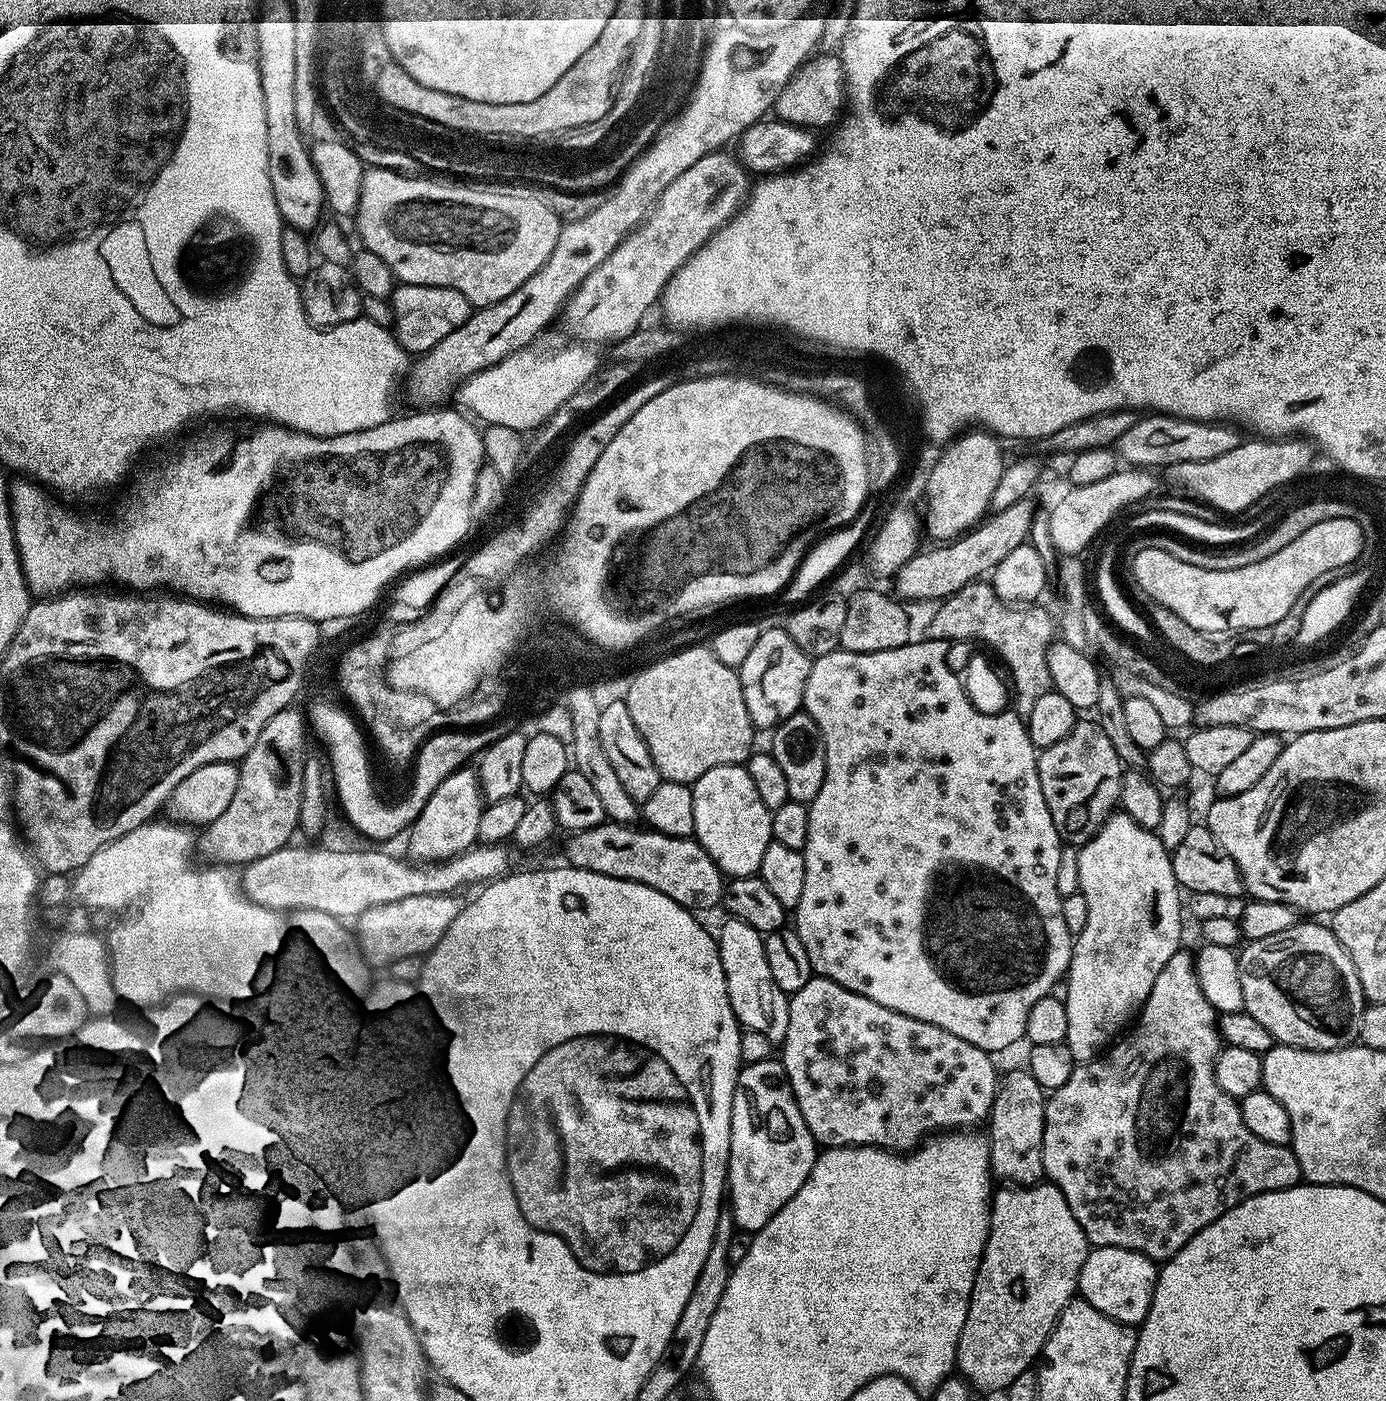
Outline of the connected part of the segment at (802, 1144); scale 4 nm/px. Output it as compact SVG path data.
M773 1058L744 1064L734 1090L726 1181L735 1227L749 1234L762 1230L810 1178L817 1155L818 1145L798 1110L783 1063Z

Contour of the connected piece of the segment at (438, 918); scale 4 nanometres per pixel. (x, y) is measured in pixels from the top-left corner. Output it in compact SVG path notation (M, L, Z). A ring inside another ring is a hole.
M418 894L400 901L370 906L358 917L360 947L368 958L384 966L392 965L398 958L410 958L431 952L432 947L442 938L442 934L450 930L450 922L458 918L462 904L455 898L452 894Z

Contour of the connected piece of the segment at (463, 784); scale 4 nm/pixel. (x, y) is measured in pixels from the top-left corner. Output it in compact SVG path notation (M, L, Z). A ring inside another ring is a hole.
M475 767L459 768L426 802L422 814L410 826L407 833L408 848L420 862L449 860L452 856L465 852L480 840L478 822L486 807L486 797L482 791L482 777Z

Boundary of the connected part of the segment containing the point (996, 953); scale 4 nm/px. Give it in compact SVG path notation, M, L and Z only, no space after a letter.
M927 638L921 640L921 644L909 642L894 650L878 650L877 652L837 650L812 660L812 669L810 678L806 682L802 708L810 718L814 718L814 722L818 722L818 730L822 730L822 738L826 742L826 778L822 782L822 790L818 790L818 798L814 798L808 805L810 830L806 834L806 846L802 849L806 866L806 886L802 886L802 898L794 909L794 916L796 916L794 930L798 934L798 938L802 938L802 946L806 946L806 954L810 958L810 966L815 975L830 978L834 982L846 986L846 990L854 990L858 994L870 998L870 1002L878 1002L878 1006L886 1006L898 1014L906 1014L910 1018L918 1018L922 1022L930 1022L950 1034L958 1034L958 1038L962 1038L962 1042L970 1042L970 1046L978 1046L986 1053L997 1054L996 1052L1004 1052L1011 1044L1025 1039L1024 1031L1026 1030L1026 1020L1030 1018L1030 1010L1040 998L1049 995L1055 989L1052 987L1059 980L1061 983L1065 979L1068 964L1072 960L1074 934L1066 926L1066 918L1062 918L1064 902L1058 890L1062 835L1055 826L1054 818L1051 817L1051 812L1046 806L1046 798L1042 794L1038 750L1032 744L1025 717L1016 710L984 714L981 710L976 709L967 696L965 681L959 675L956 677L955 670L948 665L949 641Z

